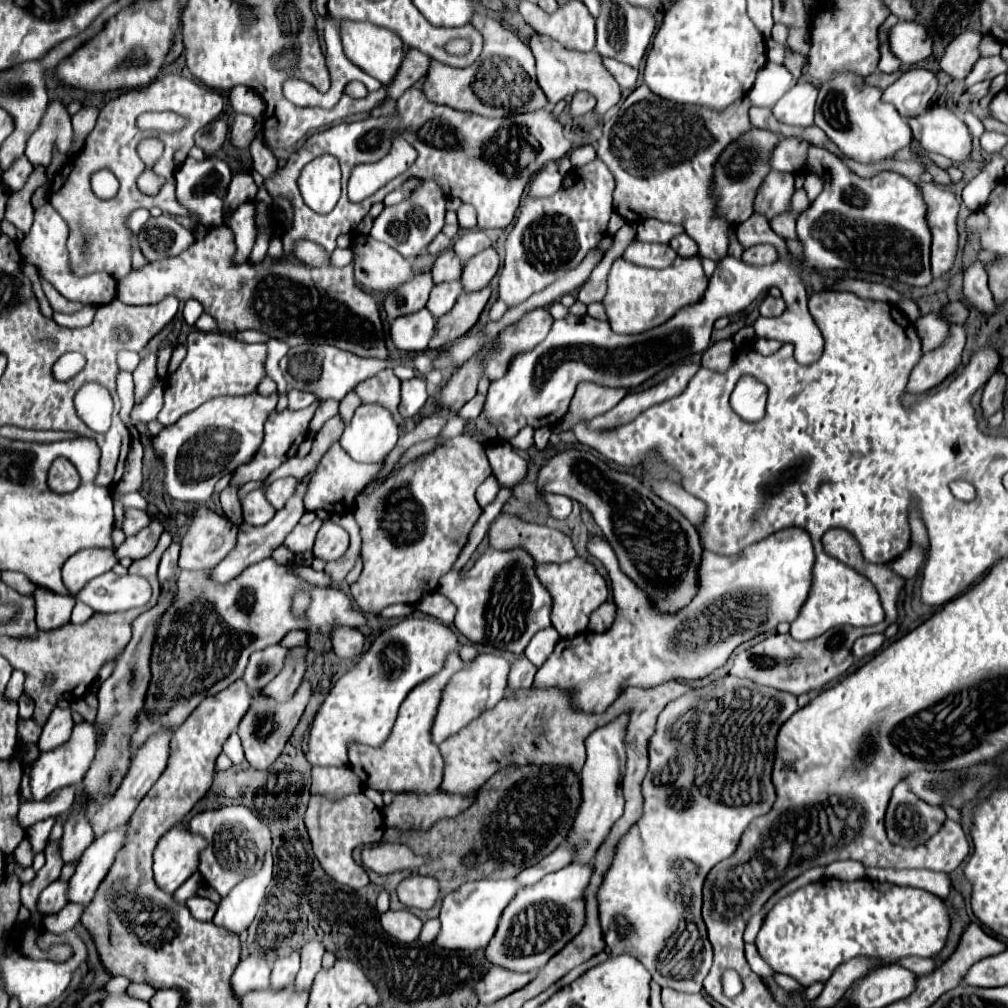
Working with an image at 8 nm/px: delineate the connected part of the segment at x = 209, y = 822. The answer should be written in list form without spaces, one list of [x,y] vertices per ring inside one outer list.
[[[243,805],[203,811],[191,819],[189,829],[207,839],[207,849],[201,853],[199,873],[221,897],[227,897],[227,893],[251,873],[257,861],[263,859],[265,851],[271,847],[269,827]]]

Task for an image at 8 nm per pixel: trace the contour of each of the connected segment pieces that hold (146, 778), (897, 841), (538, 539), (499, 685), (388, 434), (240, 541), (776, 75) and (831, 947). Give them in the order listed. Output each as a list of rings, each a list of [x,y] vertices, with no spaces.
[[[163,729],[163,731],[155,733],[153,737],[149,737],[147,745],[143,745],[143,749],[137,751],[137,755],[131,761],[131,769],[127,771],[127,777],[123,779],[123,785],[119,785],[119,793],[115,793],[115,797],[111,797],[111,801],[107,801],[107,805],[103,805],[103,809],[99,809],[99,813],[95,813],[95,839],[129,821],[129,817],[133,815],[139,801],[145,797],[145,793],[153,787],[153,783],[159,779],[159,775],[167,767],[169,739],[171,739],[171,731]]]
[[[899,783],[893,789],[893,797],[887,807],[885,829],[893,845],[917,847],[931,839],[941,829],[945,819],[947,815],[941,807],[927,805],[917,799],[905,783]]]
[[[503,512],[494,522],[495,525],[491,525],[491,533],[494,531],[492,546],[500,547],[501,551],[519,545],[519,549],[527,549],[535,563],[565,563],[575,557],[571,539],[557,529],[525,523],[517,516]]]
[[[491,653],[477,655],[469,665],[465,665],[459,673],[455,673],[443,689],[443,697],[439,701],[437,715],[433,719],[431,737],[435,735],[433,737],[435,745],[441,745],[447,737],[453,737],[455,733],[459,733],[459,729],[465,729],[471,721],[475,721],[475,717],[479,717],[479,713],[495,707],[505,695],[507,675],[509,675],[509,663],[503,657]]]
[[[361,403],[339,439],[341,447],[355,459],[377,463],[397,443],[397,423],[383,405]]]
[[[305,477],[305,479],[301,481],[301,485],[297,487],[295,497],[289,499],[287,505],[285,505],[283,509],[279,509],[277,515],[275,515],[267,525],[253,527],[253,525],[243,523],[243,525],[239,527],[239,537],[237,537],[237,545],[235,545],[235,549],[233,549],[233,551],[231,551],[231,553],[229,553],[229,555],[227,555],[215,569],[213,569],[213,579],[215,579],[215,581],[219,581],[219,583],[227,583],[227,581],[231,581],[233,577],[237,577],[245,567],[249,567],[249,565],[253,565],[253,563],[257,563],[257,561],[261,561],[261,559],[265,559],[265,557],[271,557],[273,549],[279,547],[279,545],[285,541],[285,537],[293,531],[293,527],[299,523],[299,519],[301,519],[303,513],[305,513],[305,507],[303,507],[303,495],[305,495],[305,491],[307,491],[309,479],[311,479],[311,477]]]
[[[767,63],[755,79],[755,85],[749,89],[747,97],[757,107],[773,107],[785,91],[795,83],[793,75],[777,63]]]
[[[823,879],[801,887],[799,891],[783,897],[765,917],[763,927],[757,935],[757,949],[761,957],[777,971],[785,973],[799,983],[815,983],[825,981],[831,973],[845,961],[867,955],[879,961],[893,963],[907,955],[917,957],[933,957],[945,945],[949,933],[949,915],[945,903],[923,889],[915,887],[899,887],[893,883],[881,883],[871,879],[861,879],[853,883],[843,883],[837,879]]]

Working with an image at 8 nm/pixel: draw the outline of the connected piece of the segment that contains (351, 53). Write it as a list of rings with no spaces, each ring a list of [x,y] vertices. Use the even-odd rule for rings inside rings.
[[[341,21],[339,33],[341,33],[341,41],[343,41],[343,51],[347,53],[351,63],[359,65],[359,69],[363,69],[371,77],[379,79],[383,85],[389,85],[403,61],[403,55],[405,55],[403,41],[393,31],[389,31],[385,27],[377,27],[373,23]]]

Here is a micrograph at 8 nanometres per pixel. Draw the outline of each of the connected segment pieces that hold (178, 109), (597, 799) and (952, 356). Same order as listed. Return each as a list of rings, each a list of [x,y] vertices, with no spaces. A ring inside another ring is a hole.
[[[161,75],[157,81],[153,81],[149,87],[145,89],[128,90],[127,92],[119,95],[115,99],[111,99],[101,111],[97,117],[97,121],[94,129],[91,131],[91,135],[88,135],[83,151],[79,155],[75,155],[71,161],[65,163],[59,177],[53,179],[51,183],[51,193],[49,193],[49,203],[55,207],[55,211],[59,213],[69,223],[70,234],[66,243],[67,250],[69,252],[69,260],[71,265],[71,271],[79,277],[83,275],[91,275],[91,273],[105,272],[109,273],[111,277],[115,279],[123,279],[129,271],[132,270],[132,255],[133,255],[133,241],[135,241],[135,235],[133,231],[127,227],[127,219],[129,215],[139,209],[139,207],[155,207],[159,205],[163,211],[167,211],[169,215],[185,215],[185,217],[191,217],[187,213],[187,209],[181,209],[181,205],[177,203],[175,199],[175,181],[173,181],[173,171],[183,163],[183,159],[187,159],[189,155],[189,149],[193,147],[193,135],[205,127],[207,123],[211,123],[213,119],[219,117],[223,109],[223,99],[219,93],[215,93],[213,89],[205,87],[205,85],[199,85],[199,83],[193,83],[191,79],[187,77],[181,77],[181,75]],[[145,111],[173,111],[181,117],[187,119],[187,125],[181,129],[181,131],[175,131],[175,133],[159,133],[159,131],[145,131],[145,129],[139,129],[137,127],[137,115],[145,113]],[[145,137],[159,137],[165,141],[165,151],[161,155],[161,159],[157,159],[157,163],[153,165],[153,171],[155,175],[161,175],[165,177],[167,181],[161,185],[159,193],[157,195],[145,195],[137,189],[137,177],[145,171],[145,163],[139,159],[137,155],[137,143]],[[99,169],[109,169],[117,179],[119,179],[119,193],[109,199],[109,201],[103,201],[99,197],[95,197],[91,193],[91,185],[89,185],[89,175],[93,175],[95,171]],[[83,241],[89,241],[87,249],[83,249]]]
[[[619,715],[609,725],[593,731],[585,739],[587,747],[587,761],[581,773],[581,787],[583,787],[583,801],[579,805],[579,813],[575,813],[575,825],[571,825],[571,833],[567,841],[583,841],[583,853],[575,857],[577,865],[587,865],[595,857],[597,847],[603,843],[607,833],[611,831],[613,823],[623,815],[623,793],[621,781],[625,773],[625,725],[627,715]]]
[[[951,325],[951,337],[935,351],[923,353],[913,367],[907,383],[909,393],[925,393],[947,379],[961,363],[961,351],[965,345],[965,331],[961,325]]]

